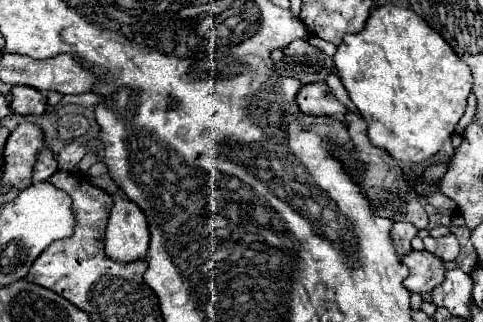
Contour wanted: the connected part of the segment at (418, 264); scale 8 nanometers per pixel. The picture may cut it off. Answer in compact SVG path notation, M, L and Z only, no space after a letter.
M413 250L403 258L403 264L409 266L409 276L403 280L403 286L409 292L419 292L421 296L429 294L435 286L445 280L445 262L439 256L433 256L425 250Z

